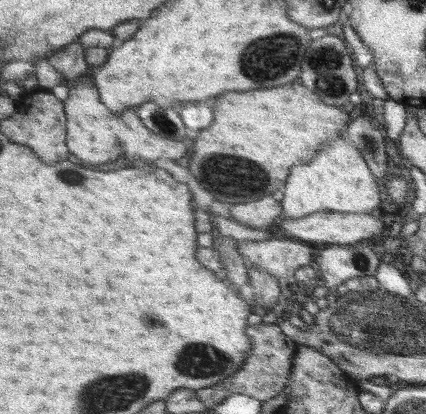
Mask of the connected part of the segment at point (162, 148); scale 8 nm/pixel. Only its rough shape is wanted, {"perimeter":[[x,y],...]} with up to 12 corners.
{"perimeter":[[91,79],[64,100],[67,147],[91,165],[188,153],[135,109],[115,114]]}

